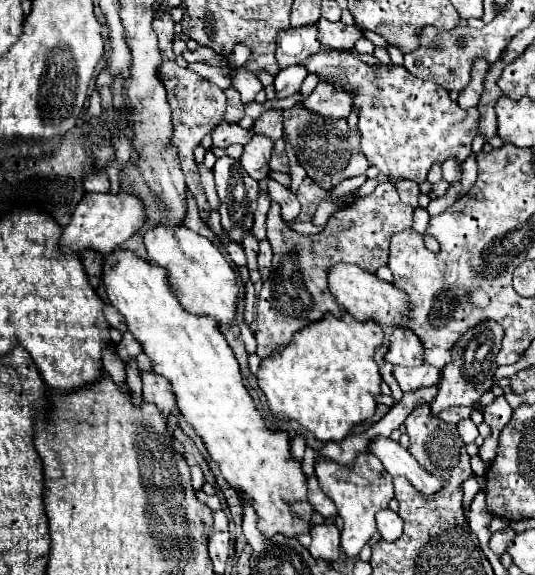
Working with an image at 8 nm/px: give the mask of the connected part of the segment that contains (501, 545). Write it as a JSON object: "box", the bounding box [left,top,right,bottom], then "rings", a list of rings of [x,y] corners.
{"box":[489,529,515,557],"rings":[[[503,529],[503,531],[493,533],[493,535],[491,535],[491,541],[489,541],[491,551],[501,557],[501,555],[507,551],[509,543],[513,541],[513,537],[515,537],[515,531],[513,531],[513,529]]]}

